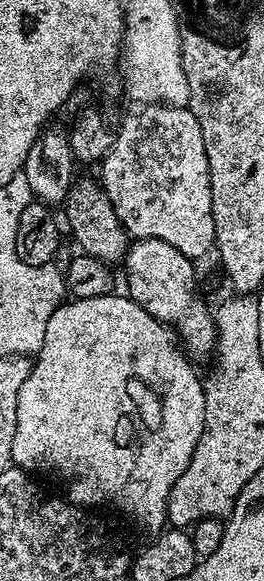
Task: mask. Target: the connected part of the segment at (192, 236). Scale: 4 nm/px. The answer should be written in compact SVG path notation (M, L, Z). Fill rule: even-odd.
M147 105L136 111L139 112L136 115L129 116L120 127L117 127L113 145L106 157L101 160L103 192L109 197L121 225L126 229L132 240L156 239L157 241L165 241L165 245L173 245L173 249L185 253L185 257L189 257L193 261L199 261L199 258L207 250L212 250L215 247L215 222L213 221L213 193L211 192L211 178L209 177L209 161L205 157L205 137L201 137L201 127L197 123L197 117L187 107Z

